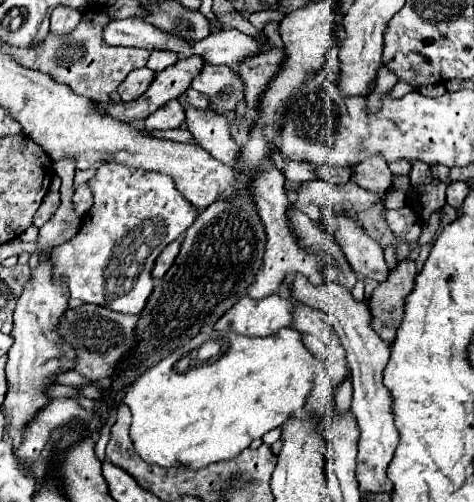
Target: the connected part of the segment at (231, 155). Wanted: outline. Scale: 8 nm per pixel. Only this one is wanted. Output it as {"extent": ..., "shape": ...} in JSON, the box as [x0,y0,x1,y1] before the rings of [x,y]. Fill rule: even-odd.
{"extent":[180,98,240,170],"shape":[[[180,98],[180,100],[186,108],[186,124],[188,124],[188,130],[190,130],[192,138],[196,140],[196,144],[202,146],[206,152],[210,152],[222,164],[236,170],[240,146],[230,136],[230,122],[228,122],[226,114],[218,114],[210,108],[198,110],[198,108],[190,106],[188,102],[184,102],[184,98]]]}

